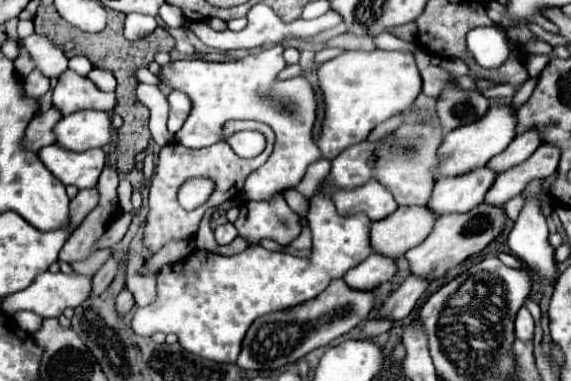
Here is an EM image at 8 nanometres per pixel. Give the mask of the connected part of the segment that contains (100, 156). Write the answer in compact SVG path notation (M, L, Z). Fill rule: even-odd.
M58 145L42 147L38 157L56 179L60 179L64 185L76 185L80 189L96 187L106 163L106 153L102 149L88 149L78 153L58 149Z

